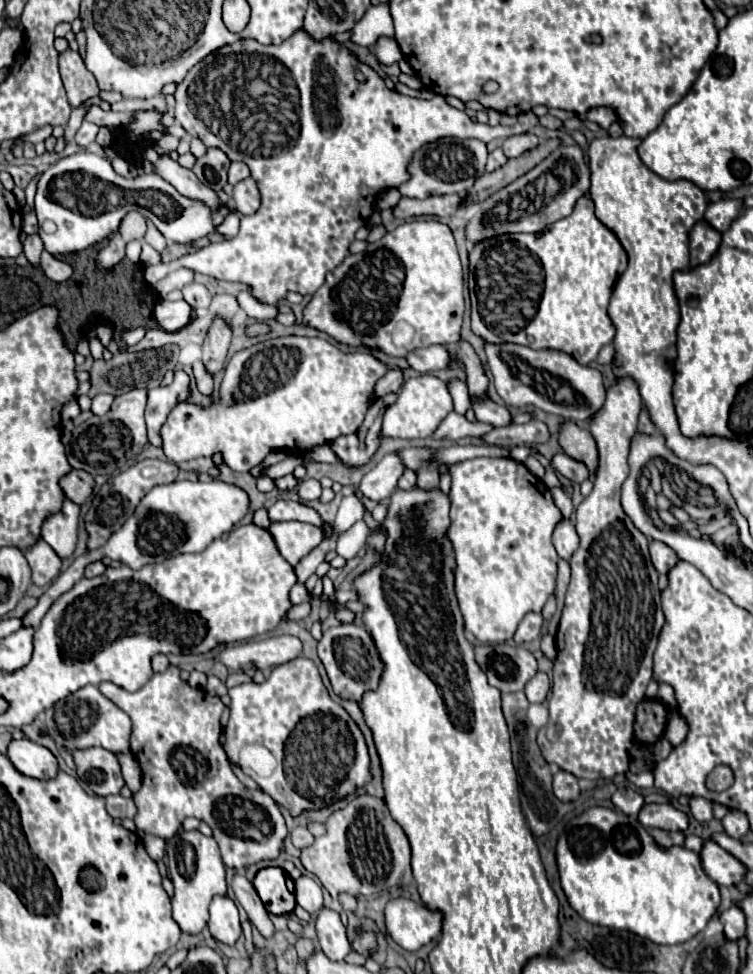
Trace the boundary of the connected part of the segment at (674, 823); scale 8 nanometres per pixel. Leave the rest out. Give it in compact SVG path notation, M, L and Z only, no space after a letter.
M644 804L638 814L638 820L646 828L662 828L662 830L680 830L686 832L688 816L674 808L672 804Z

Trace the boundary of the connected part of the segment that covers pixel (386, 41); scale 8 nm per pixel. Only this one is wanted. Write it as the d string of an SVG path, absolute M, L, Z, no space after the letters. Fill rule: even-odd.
M380 38L372 46L372 52L376 54L376 58L382 64L392 64L392 62L400 62L402 60L402 52L398 48L398 42L396 40L390 40L390 38Z

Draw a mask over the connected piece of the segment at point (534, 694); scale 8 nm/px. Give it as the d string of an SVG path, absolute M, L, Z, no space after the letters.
M538 672L524 688L526 698L530 702L544 702L548 696L548 690L550 690L550 678L546 672Z

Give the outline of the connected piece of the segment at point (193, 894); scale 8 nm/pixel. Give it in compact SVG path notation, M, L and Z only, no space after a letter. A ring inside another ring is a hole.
M198 830L178 832L178 838L168 846L170 868L168 874L174 882L172 896L172 918L180 926L184 934L196 936L206 928L208 922L208 906L214 896L226 896L226 866L220 858L220 848L212 836L202 836Z

